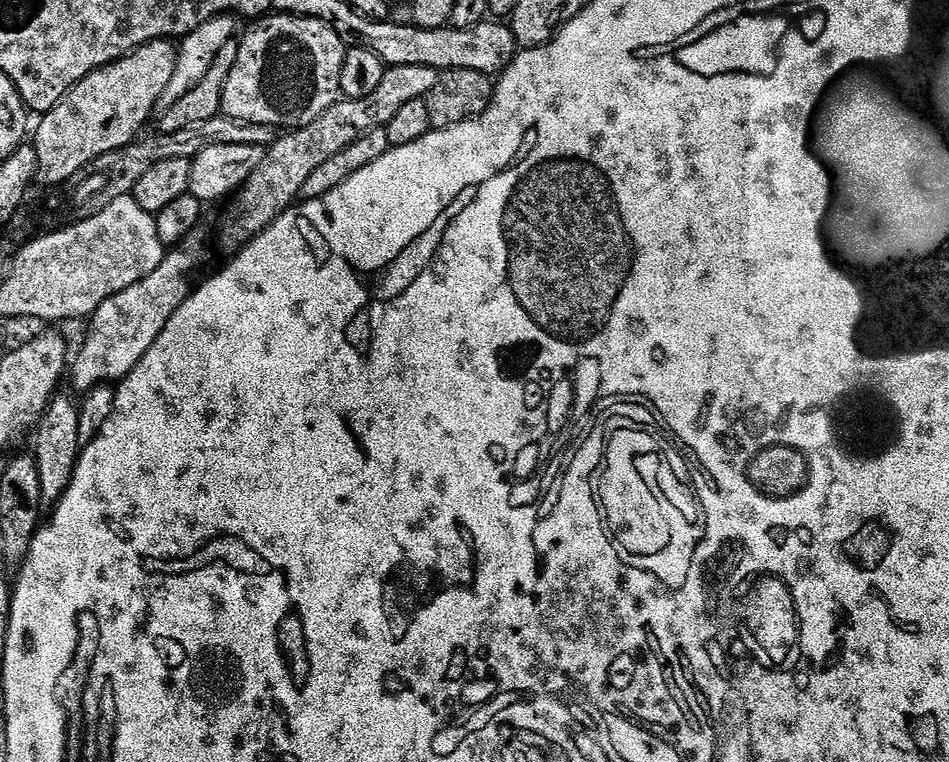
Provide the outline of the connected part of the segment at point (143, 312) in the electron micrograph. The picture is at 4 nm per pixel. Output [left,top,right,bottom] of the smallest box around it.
[70,231,208,394]

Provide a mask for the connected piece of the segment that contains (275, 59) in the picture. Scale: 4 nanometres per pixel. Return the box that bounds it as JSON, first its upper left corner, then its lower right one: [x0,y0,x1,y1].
[221,14,346,130]

